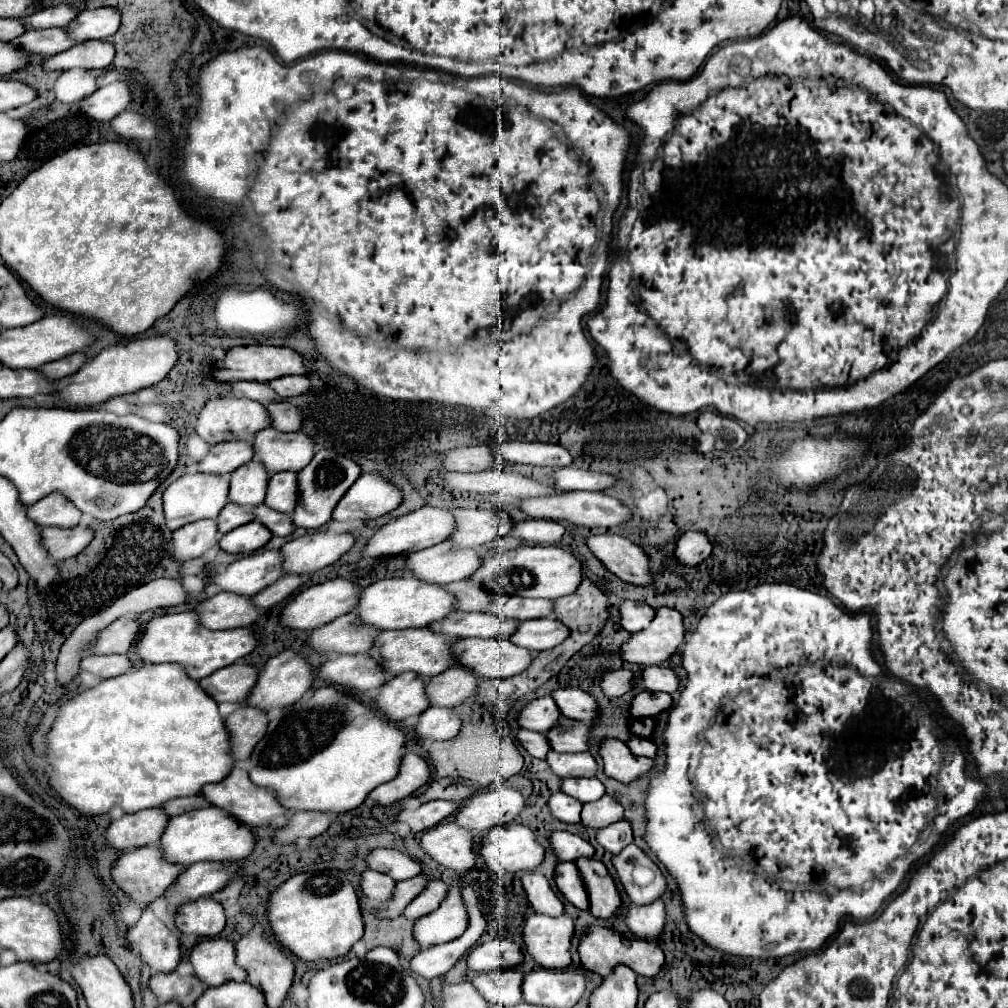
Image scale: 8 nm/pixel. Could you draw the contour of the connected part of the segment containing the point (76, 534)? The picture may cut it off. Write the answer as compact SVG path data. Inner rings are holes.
M79 524L77 528L55 528L55 526L47 526L41 528L41 536L43 536L43 544L49 550L51 560L67 560L71 556L77 556L79 552L83 552L85 544L89 544L95 536L93 528Z

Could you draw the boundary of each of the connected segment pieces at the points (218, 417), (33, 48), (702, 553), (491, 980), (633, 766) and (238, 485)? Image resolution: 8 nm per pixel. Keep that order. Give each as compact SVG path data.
M217 398L205 404L205 408L201 410L195 430L197 434L209 442L209 444L219 444L219 442L229 442L229 440L247 440L253 438L253 434L257 434L259 430L269 428L269 412L263 404L249 400L249 398Z
M47 28L47 30L29 30L25 32L25 36L19 36L13 44L37 56L39 54L53 56L53 54L69 50L77 42L71 38L67 28Z
M685 532L679 542L677 542L677 550L675 556L683 562L683 564L699 564L703 562L713 550L713 542L709 540L709 536L705 532Z
M515 968L495 970L479 974L477 978L473 978L473 984L481 992L481 996L487 996L491 1004L515 1006L523 1002L523 978L525 972Z
M603 740L601 758L605 764L605 774L625 784L655 770L655 762L651 758L629 752L629 746L621 740Z
M251 460L231 474L229 500L241 506L257 506L265 500L265 488L269 484L269 472L259 460Z

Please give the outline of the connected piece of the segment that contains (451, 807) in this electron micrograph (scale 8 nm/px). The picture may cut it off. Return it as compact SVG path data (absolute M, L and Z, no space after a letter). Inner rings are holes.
M433 800L421 804L417 810L403 810L397 820L405 822L411 832L423 832L437 826L443 818L449 818L453 812L459 810L457 802L451 800Z

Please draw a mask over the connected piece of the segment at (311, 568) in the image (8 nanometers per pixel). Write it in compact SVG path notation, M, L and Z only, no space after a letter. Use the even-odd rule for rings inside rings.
M313 532L313 534L305 534L301 538L295 538L291 542L287 542L281 550L285 552L285 570L287 574L313 574L315 570L321 570L329 564L333 564L335 560L339 560L351 546L355 544L355 536L351 532Z

